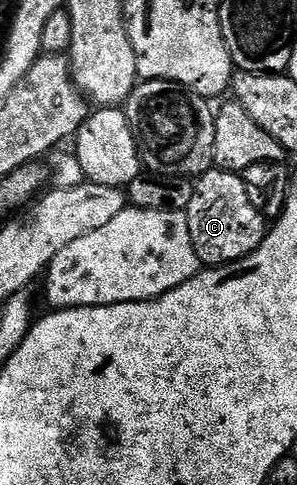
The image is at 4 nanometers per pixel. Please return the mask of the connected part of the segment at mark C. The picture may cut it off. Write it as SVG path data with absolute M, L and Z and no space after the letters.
M212 168L194 181L192 203L184 211L188 219L188 231L192 235L192 247L196 247L196 255L203 266L213 267L227 265L233 261L244 259L264 240L268 232L267 218L248 199L248 187L242 182L241 176L231 173L229 169Z

